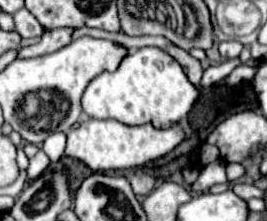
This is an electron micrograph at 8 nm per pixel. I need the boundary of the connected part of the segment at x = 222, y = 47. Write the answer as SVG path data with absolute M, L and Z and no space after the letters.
M221 41L219 43L219 53L227 59L233 59L233 57L239 57L243 45L239 41Z

